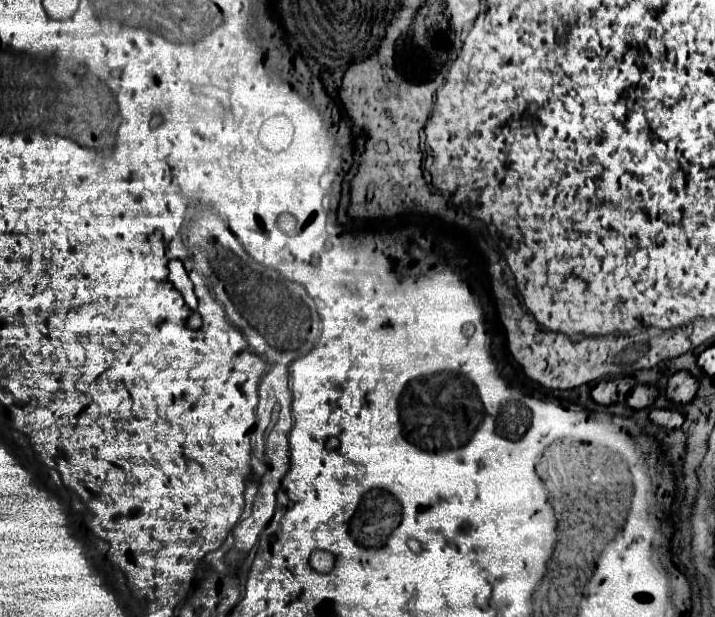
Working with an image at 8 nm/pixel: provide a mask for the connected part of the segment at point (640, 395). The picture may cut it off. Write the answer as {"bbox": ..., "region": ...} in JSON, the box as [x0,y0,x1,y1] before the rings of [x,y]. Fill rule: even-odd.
{"bbox":[628,386,656,410],"region":[[[638,386],[630,396],[628,396],[628,408],[632,410],[644,410],[654,402],[656,390],[648,386]]]}

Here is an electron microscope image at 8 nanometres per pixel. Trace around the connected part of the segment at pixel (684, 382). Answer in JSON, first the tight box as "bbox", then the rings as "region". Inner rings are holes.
{"bbox":[666,372,698,406],"region":[[[678,372],[668,380],[666,398],[676,406],[684,406],[690,402],[690,398],[694,398],[696,388],[698,388],[698,382],[690,374]]]}

